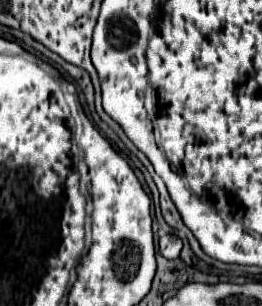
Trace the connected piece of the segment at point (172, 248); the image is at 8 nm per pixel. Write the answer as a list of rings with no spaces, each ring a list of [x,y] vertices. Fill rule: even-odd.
[[[164,235],[164,237],[160,237],[158,247],[166,259],[176,259],[182,251],[182,239],[176,235]]]

